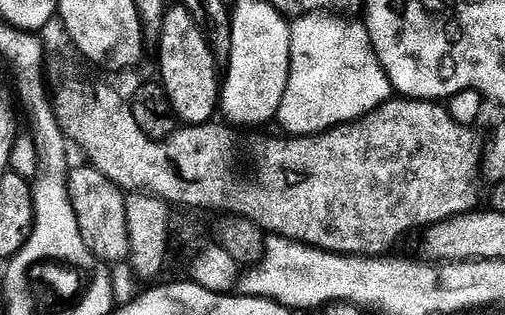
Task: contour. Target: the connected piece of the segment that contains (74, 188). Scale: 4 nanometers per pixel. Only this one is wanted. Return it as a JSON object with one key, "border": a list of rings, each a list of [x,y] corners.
{"border":[[[89,166],[69,169],[67,178],[68,198],[72,210],[79,222],[80,234],[83,235],[84,248],[92,255],[99,256],[99,261],[113,266],[125,261],[130,255],[128,222],[126,221],[127,193],[112,182],[100,170]]]}

